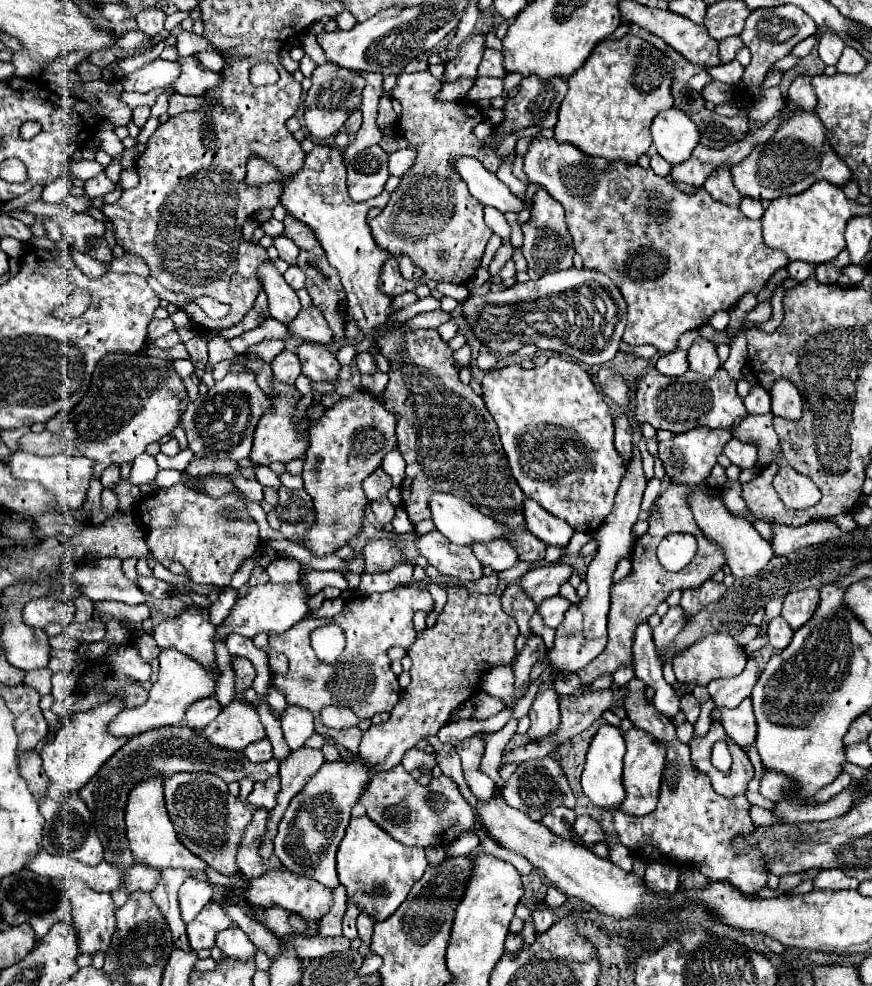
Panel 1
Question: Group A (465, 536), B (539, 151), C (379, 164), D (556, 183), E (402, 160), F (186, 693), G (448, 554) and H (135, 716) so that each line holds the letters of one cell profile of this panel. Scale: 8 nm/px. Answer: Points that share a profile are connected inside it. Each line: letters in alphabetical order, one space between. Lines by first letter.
A
B D
C
E
F H
G

